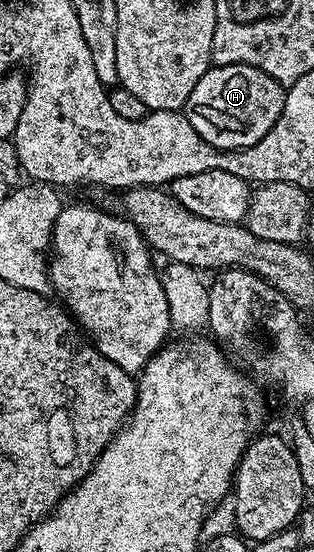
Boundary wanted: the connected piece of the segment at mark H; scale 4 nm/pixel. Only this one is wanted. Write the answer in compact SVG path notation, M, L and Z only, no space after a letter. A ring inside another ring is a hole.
M233 63L223 67L212 65L196 81L188 104L190 124L202 134L202 139L219 149L252 146L264 133L276 125L286 104L283 84L259 67L247 63Z

